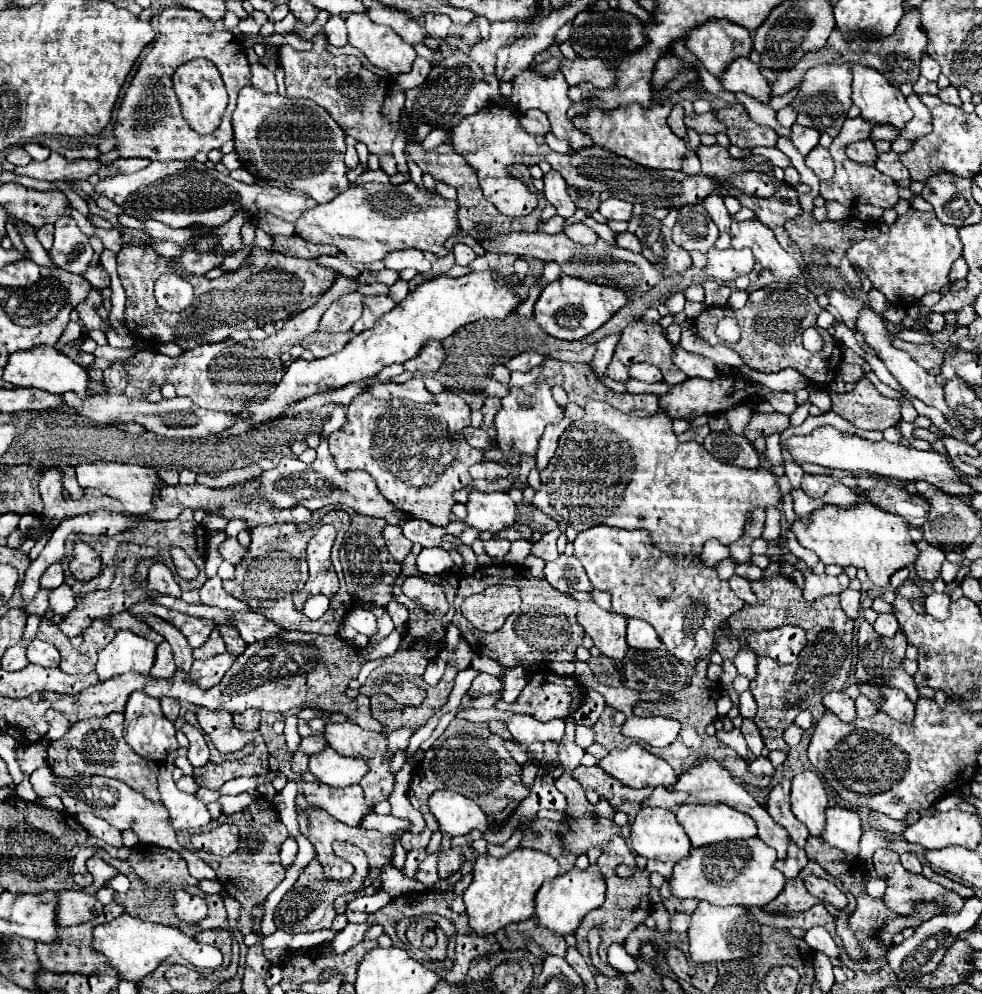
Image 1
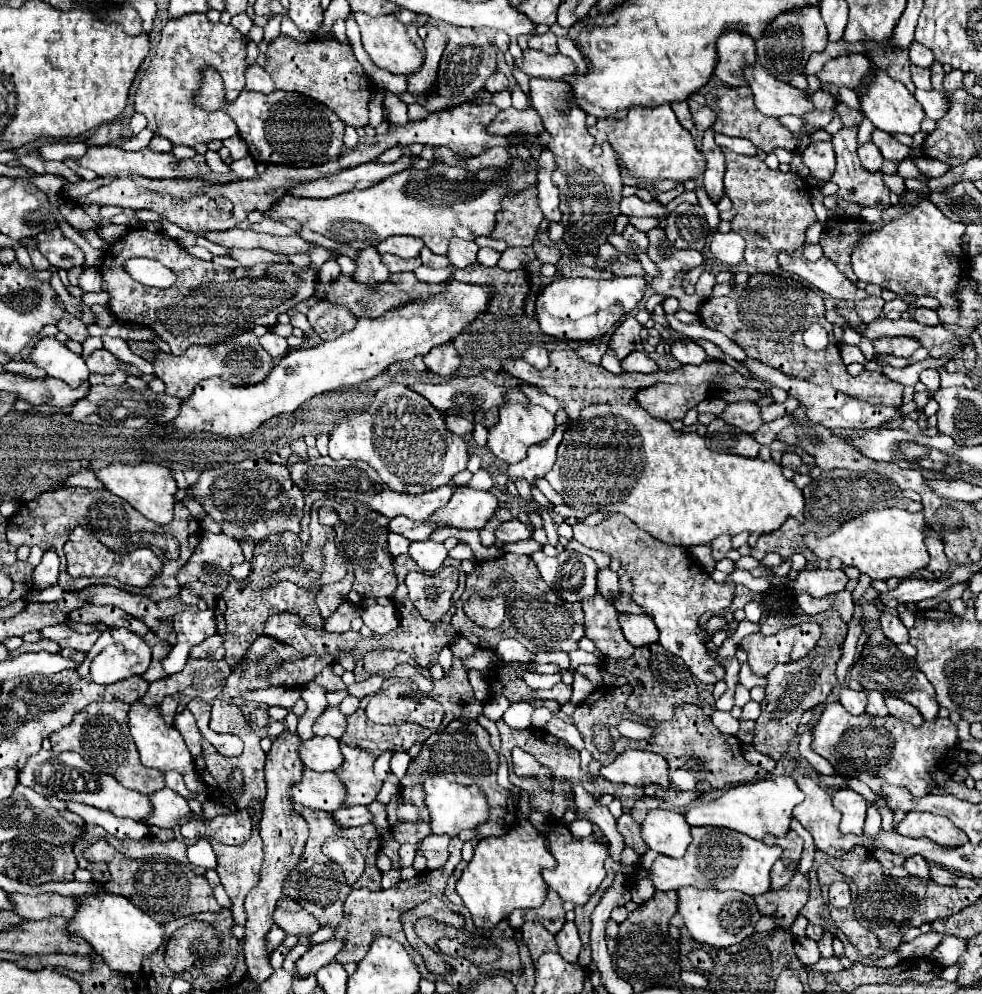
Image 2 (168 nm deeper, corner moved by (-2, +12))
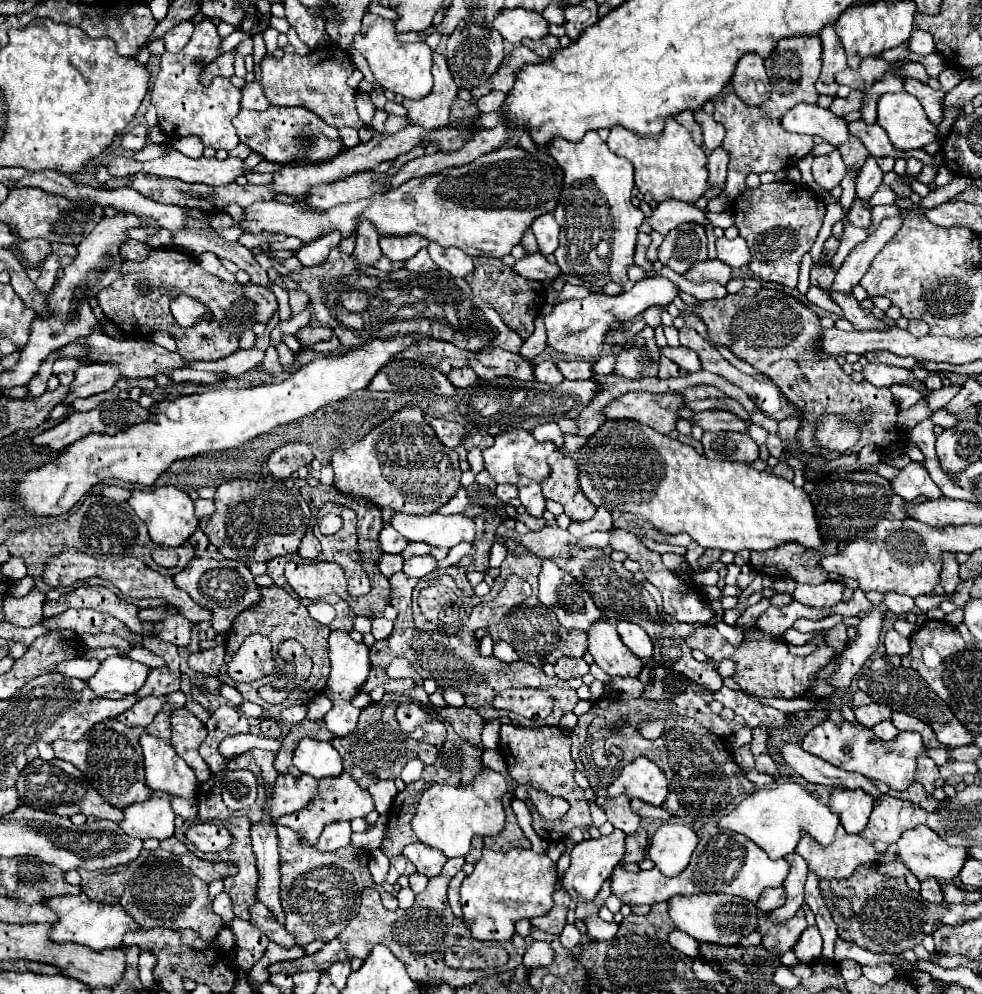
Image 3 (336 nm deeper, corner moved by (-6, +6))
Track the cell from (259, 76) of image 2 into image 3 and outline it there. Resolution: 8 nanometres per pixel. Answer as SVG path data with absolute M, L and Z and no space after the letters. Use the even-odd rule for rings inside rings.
M252 80L252 82L246 82L242 86L242 108L248 108L248 110L266 110L270 106L262 86Z

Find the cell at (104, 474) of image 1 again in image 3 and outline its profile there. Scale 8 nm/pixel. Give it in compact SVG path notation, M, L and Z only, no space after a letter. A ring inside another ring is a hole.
M158 486L156 490L134 488L132 496L128 498L128 504L138 514L138 518L142 522L146 522L148 534L156 544L178 546L178 544L186 542L194 534L194 530L198 528L198 518L194 516L192 498L186 492L178 490L176 486Z

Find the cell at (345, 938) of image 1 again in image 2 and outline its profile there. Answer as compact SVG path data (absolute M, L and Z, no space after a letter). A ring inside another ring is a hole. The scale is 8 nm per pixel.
M330 940L330 942L322 942L312 946L298 962L296 962L296 970L300 978L308 978L312 974L316 974L316 970L324 968L326 964L330 964L334 960L334 956L340 952L342 948L342 940Z

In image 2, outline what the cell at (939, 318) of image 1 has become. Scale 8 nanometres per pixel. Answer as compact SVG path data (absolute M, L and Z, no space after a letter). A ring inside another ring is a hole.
M918 308L914 312L914 320L920 324L928 324L928 326L936 326L938 324L938 314L932 308Z

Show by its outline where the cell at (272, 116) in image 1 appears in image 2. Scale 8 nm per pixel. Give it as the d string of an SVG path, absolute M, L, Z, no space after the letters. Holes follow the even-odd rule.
M242 90L242 94L234 102L226 102L222 110L228 112L230 118L236 122L240 136L248 144L250 156L264 164L286 164L296 168L318 166L338 158L344 146L342 144L344 122L324 104L296 92L274 90L272 94L266 96L266 94ZM302 130L306 130L306 138L304 144L298 146L296 134ZM276 158L286 158L286 160L276 160Z

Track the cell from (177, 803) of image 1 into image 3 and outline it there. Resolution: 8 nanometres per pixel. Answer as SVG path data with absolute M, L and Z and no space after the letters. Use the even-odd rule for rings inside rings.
M148 798L140 804L130 804L124 808L124 820L120 822L122 830L128 836L146 840L166 840L174 834L174 820L176 814L172 810L170 800L164 798Z

